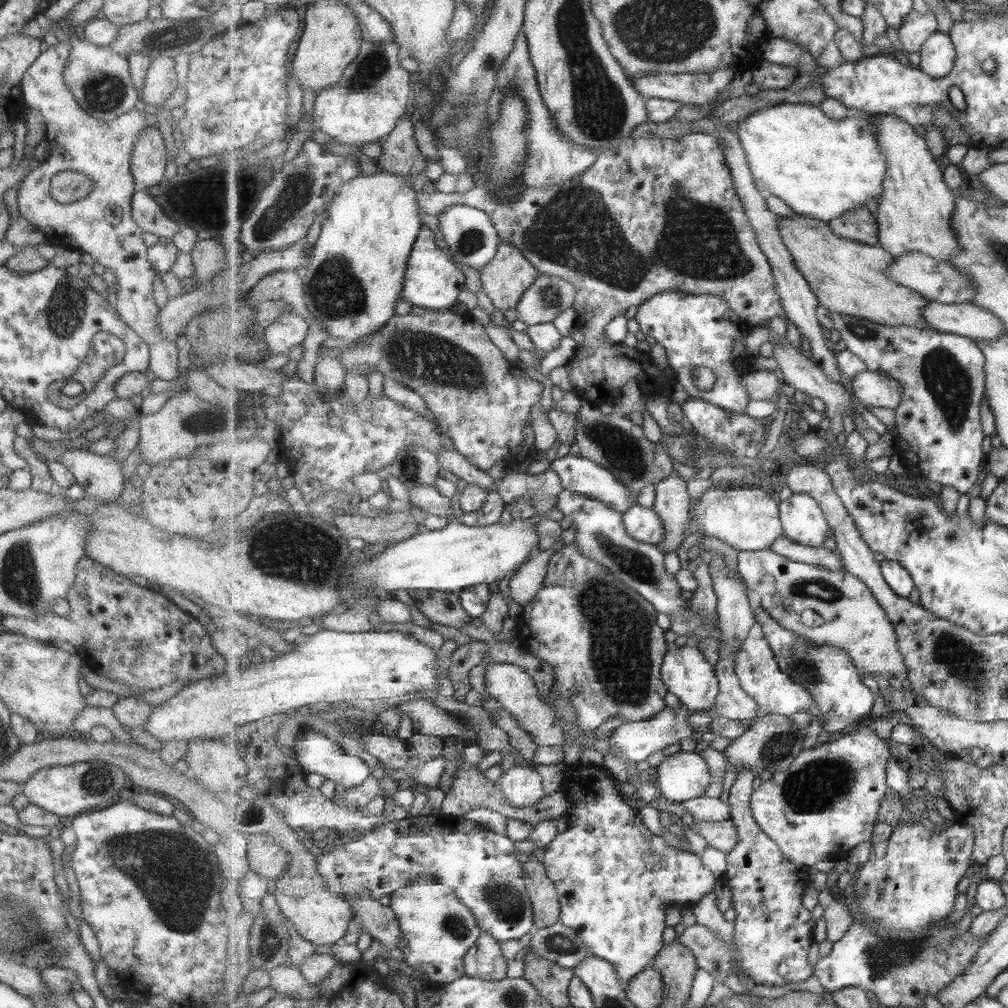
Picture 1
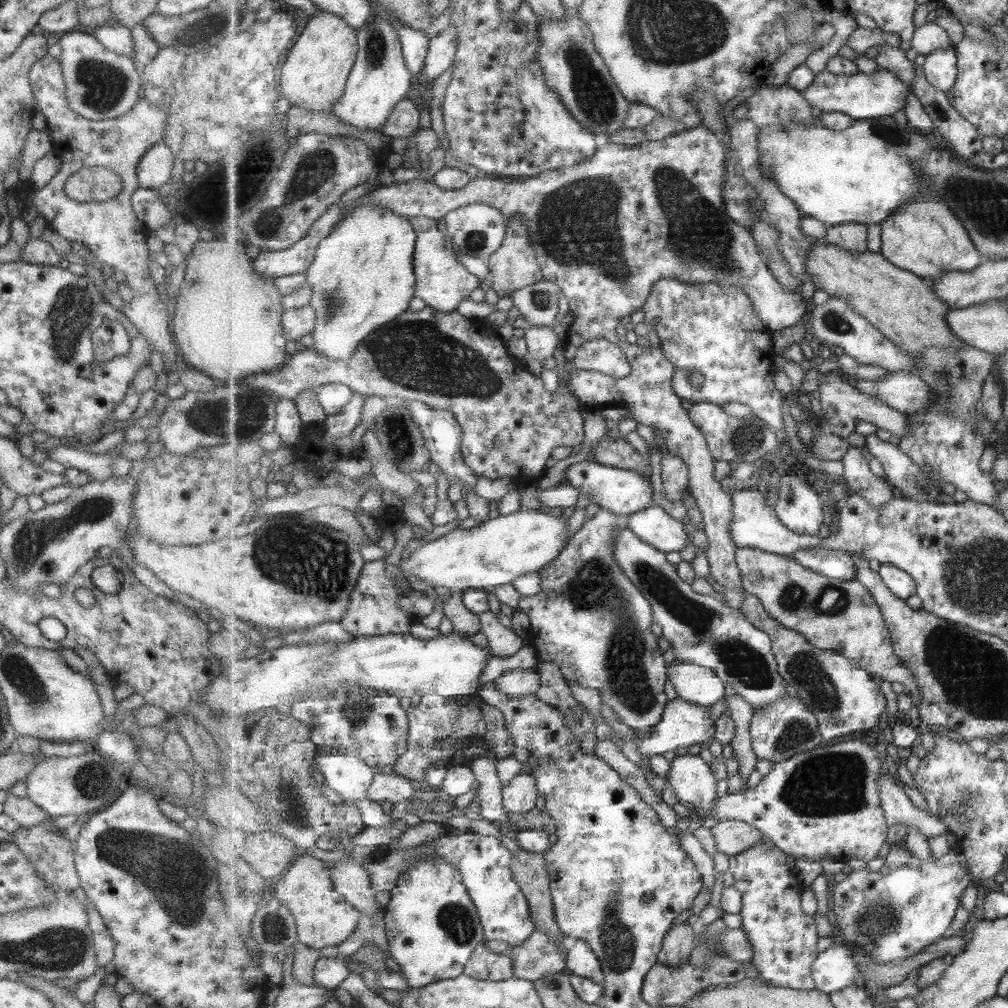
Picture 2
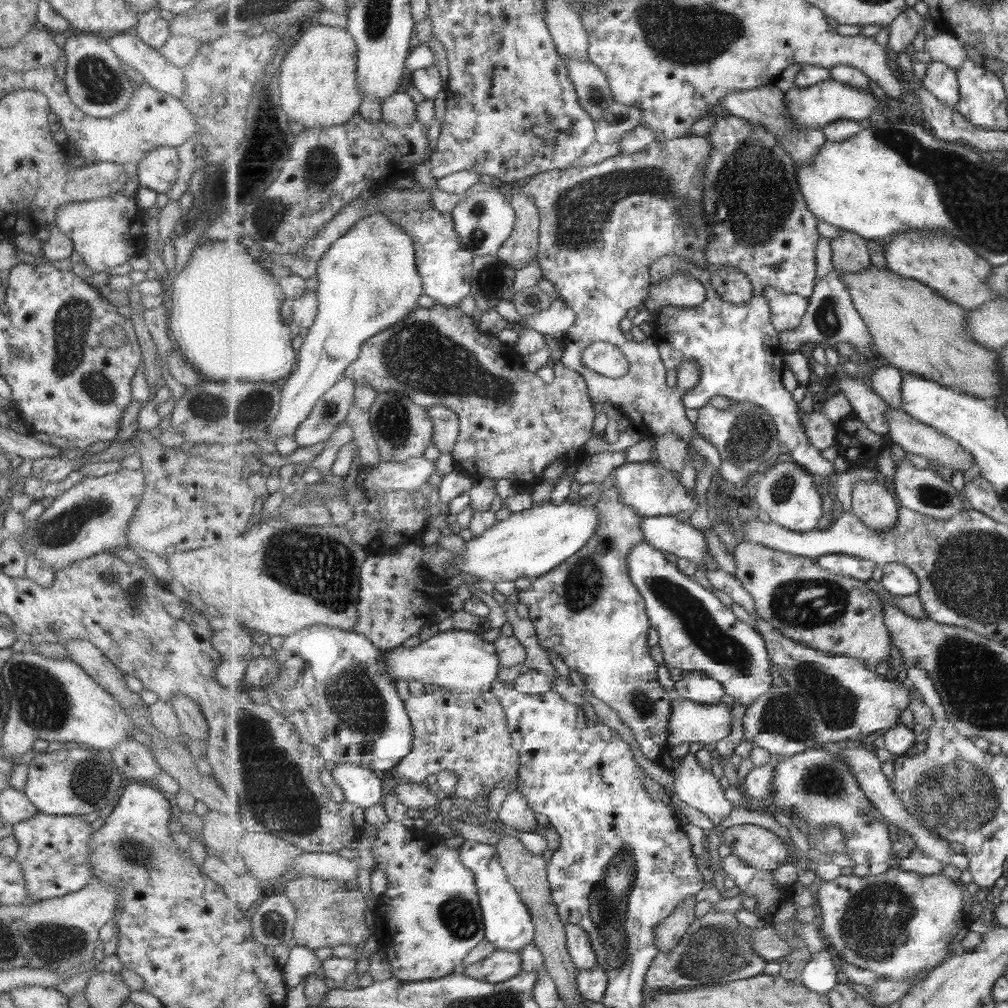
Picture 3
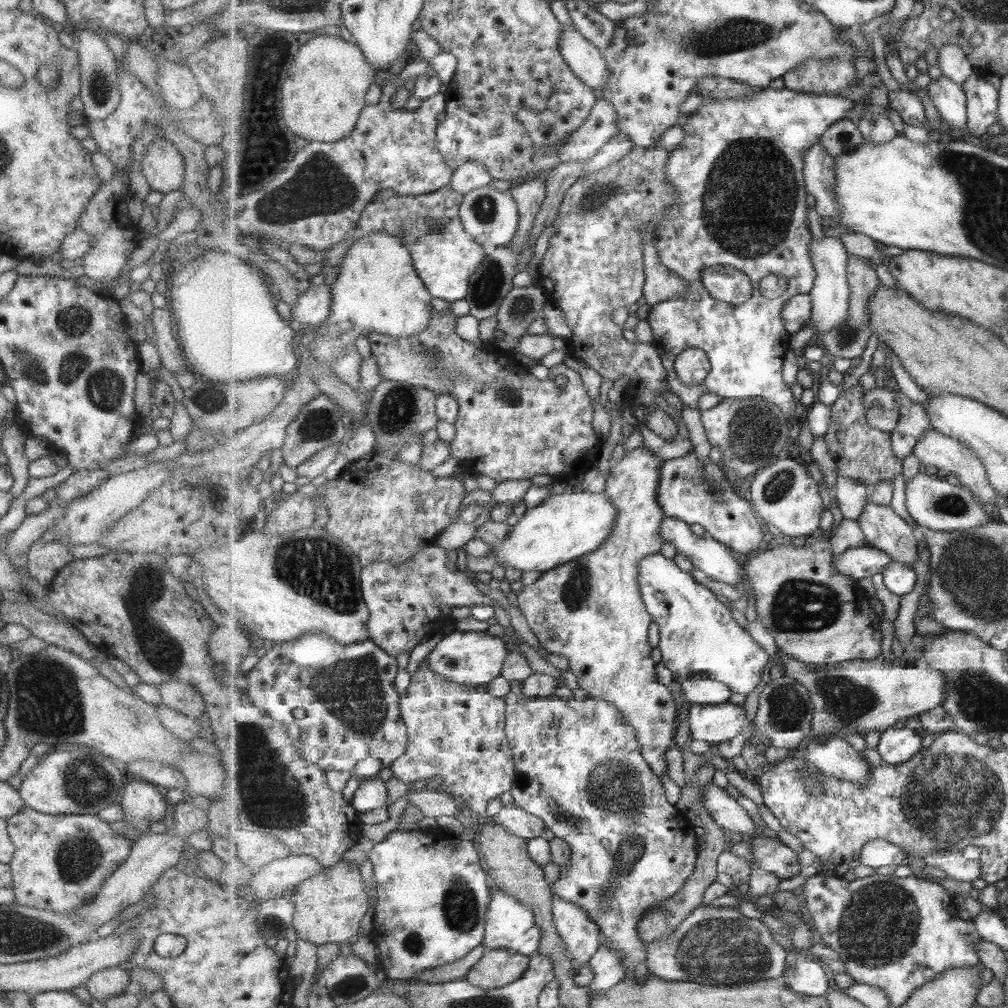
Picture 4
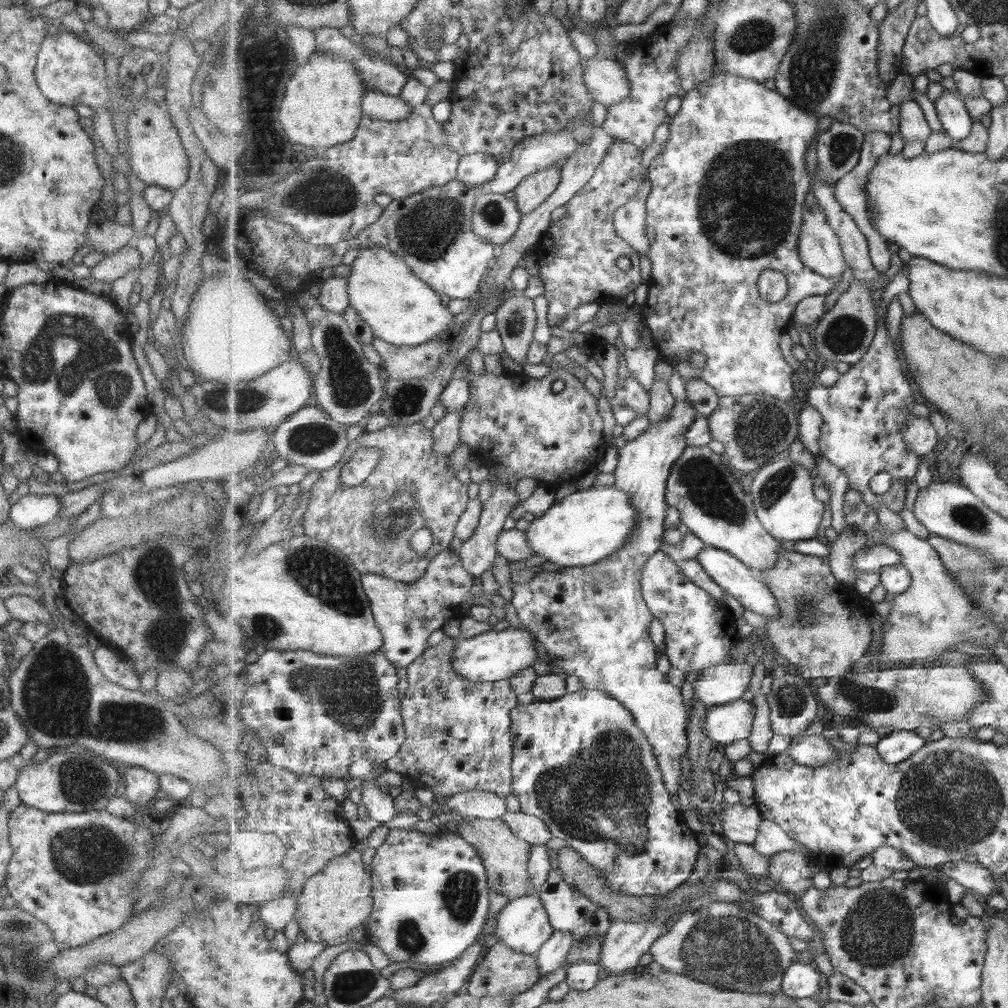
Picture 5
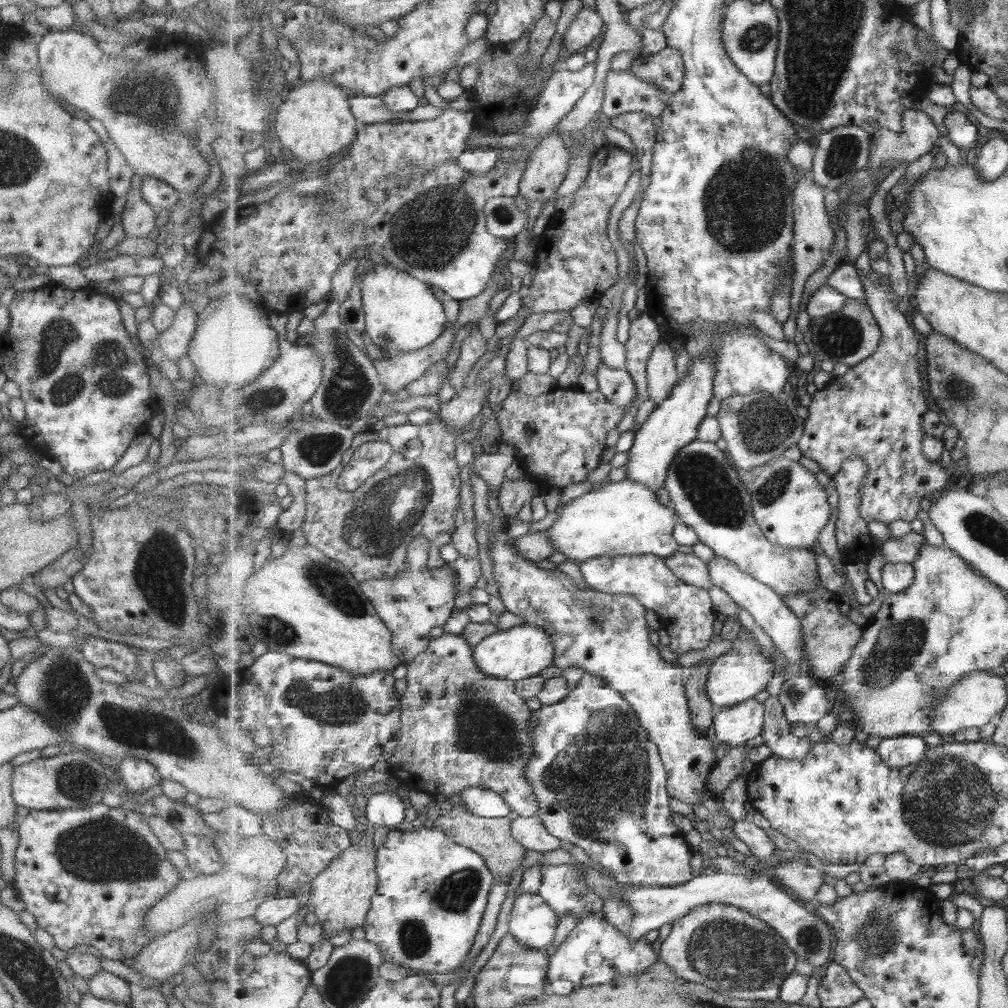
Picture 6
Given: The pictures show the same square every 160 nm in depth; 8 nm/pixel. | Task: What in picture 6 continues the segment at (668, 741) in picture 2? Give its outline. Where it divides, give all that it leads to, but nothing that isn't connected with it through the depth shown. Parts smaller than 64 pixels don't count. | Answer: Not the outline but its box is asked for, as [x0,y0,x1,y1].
[712,699,766,748]

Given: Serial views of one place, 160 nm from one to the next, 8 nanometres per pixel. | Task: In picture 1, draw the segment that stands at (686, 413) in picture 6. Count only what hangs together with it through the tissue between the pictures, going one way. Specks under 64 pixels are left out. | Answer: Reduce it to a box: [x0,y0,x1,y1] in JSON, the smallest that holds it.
[521,543,670,736]

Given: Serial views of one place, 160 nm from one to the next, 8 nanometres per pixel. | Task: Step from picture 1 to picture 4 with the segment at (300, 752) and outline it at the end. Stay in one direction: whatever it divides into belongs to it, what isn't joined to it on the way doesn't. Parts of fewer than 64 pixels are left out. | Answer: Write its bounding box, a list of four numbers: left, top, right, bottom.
[351,777,388,812]

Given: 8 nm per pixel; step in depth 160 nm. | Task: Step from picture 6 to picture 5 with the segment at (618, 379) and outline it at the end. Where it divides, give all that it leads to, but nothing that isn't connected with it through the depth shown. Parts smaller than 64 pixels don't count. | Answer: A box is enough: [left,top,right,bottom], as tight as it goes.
[610,375,650,427]

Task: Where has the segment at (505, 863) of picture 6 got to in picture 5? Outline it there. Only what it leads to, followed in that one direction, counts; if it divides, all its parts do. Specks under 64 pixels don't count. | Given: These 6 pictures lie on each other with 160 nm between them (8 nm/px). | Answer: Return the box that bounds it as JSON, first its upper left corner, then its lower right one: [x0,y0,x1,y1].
[459,818,540,900]

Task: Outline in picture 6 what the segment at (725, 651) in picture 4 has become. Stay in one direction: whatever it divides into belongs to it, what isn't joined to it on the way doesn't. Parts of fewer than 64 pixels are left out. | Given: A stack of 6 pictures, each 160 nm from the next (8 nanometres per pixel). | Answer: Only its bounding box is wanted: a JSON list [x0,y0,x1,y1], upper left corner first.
[580,554,717,655]

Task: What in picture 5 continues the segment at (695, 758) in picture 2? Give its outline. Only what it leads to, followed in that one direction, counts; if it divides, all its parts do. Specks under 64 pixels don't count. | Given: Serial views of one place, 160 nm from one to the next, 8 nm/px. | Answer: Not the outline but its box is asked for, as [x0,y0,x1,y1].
[721,803,764,844]

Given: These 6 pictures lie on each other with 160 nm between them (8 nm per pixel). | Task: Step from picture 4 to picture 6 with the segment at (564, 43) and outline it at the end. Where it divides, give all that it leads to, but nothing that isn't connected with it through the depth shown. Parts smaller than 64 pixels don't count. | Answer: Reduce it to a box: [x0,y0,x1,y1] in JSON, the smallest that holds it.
[602,69,672,119]

